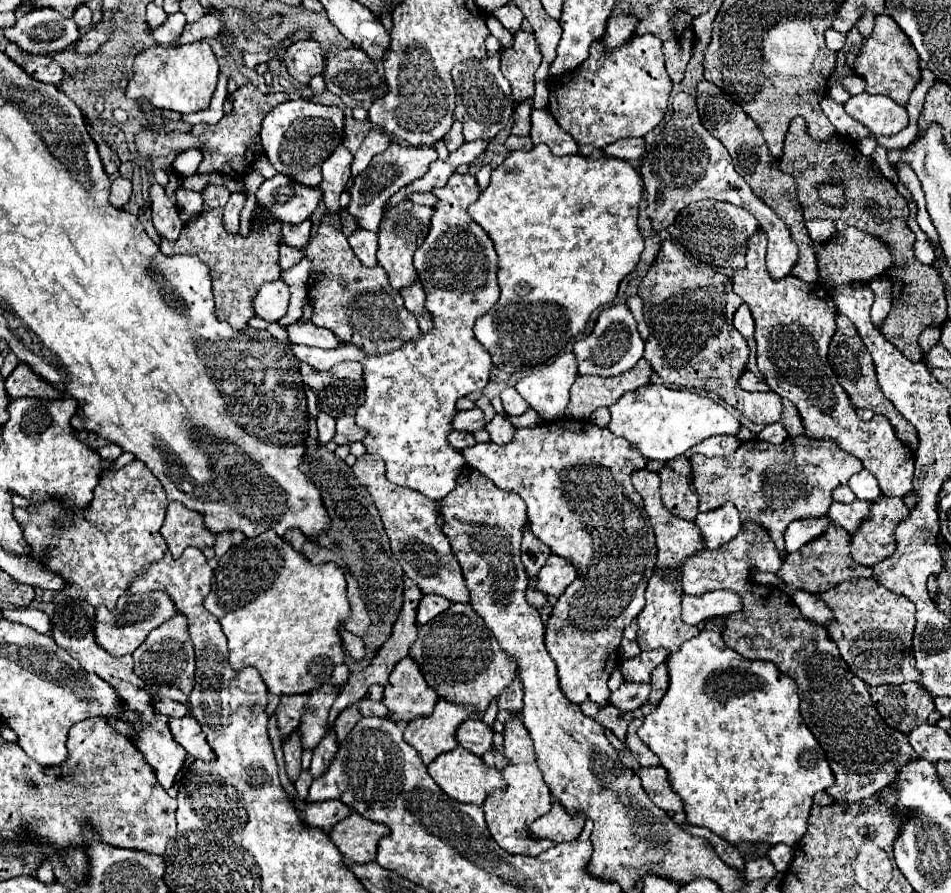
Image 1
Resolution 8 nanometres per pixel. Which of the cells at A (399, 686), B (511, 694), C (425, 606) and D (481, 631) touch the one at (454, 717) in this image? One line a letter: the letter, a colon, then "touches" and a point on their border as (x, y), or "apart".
A: touches (423, 716)
B: apart
C: apart
D: touches (459, 704)

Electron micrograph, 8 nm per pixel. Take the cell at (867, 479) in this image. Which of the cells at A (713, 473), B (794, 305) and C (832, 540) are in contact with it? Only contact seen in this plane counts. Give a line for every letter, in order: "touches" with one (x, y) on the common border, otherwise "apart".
A: touches (854, 474)
B: touches (874, 478)
C: apart

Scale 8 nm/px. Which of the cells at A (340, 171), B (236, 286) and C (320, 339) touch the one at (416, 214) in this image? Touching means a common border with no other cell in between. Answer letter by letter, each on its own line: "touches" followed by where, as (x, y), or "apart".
A: apart
B: apart
C: apart

